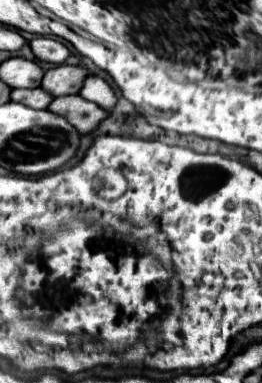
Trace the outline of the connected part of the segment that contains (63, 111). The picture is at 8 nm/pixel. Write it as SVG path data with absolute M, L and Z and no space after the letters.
M80 95L56 97L52 101L50 109L54 113L68 117L68 121L72 121L72 125L76 125L76 129L80 129L80 133L92 133L96 129L96 125L100 125L110 115L108 111L100 109L100 105L90 103L90 101L82 99Z

